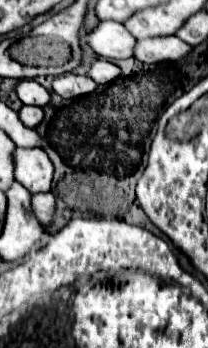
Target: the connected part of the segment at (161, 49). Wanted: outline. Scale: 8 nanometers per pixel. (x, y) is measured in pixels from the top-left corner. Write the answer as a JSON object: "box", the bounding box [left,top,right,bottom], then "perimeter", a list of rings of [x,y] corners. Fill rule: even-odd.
{"box":[136,35,192,65],"perimeter":[[[174,35],[142,39],[138,41],[138,47],[136,47],[136,59],[142,63],[150,63],[150,65],[164,63],[164,61],[178,63],[190,53],[192,53],[192,47]]]}

